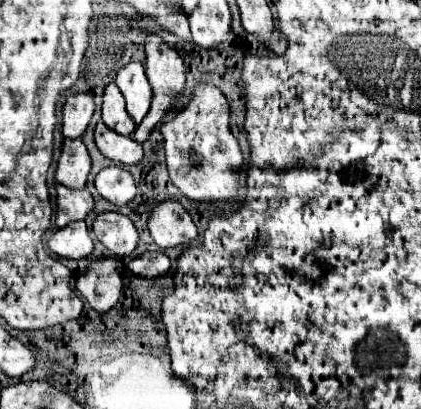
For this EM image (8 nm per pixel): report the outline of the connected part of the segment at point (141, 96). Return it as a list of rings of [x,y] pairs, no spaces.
[[[129,63],[119,69],[115,85],[127,101],[127,113],[131,115],[131,119],[135,119],[135,125],[139,125],[147,115],[151,103],[151,85],[145,77],[143,63]]]

